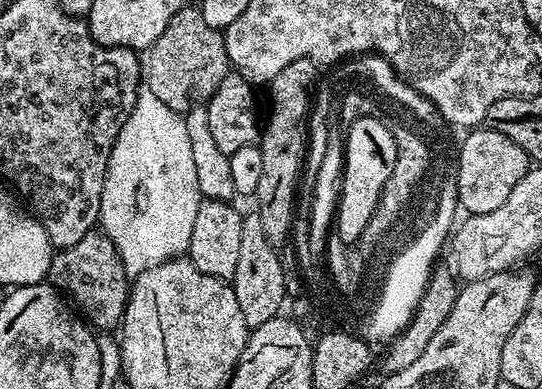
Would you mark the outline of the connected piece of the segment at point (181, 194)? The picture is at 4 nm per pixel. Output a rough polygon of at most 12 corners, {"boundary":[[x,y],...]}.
{"boundary":[[140,90],[98,222],[128,276],[190,248],[184,116]]}

